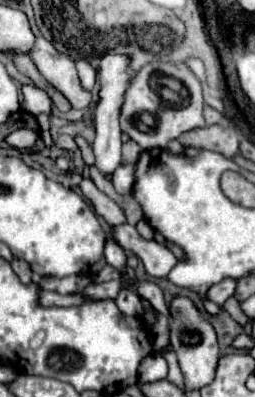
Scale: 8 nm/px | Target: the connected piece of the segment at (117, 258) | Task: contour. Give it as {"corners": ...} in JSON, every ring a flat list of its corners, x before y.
{"corners":[[107,239,105,241,105,259,107,259,109,265,113,265,115,269,119,269,121,273,127,273,127,269,125,269,127,257,125,257,123,249,113,239]]}

